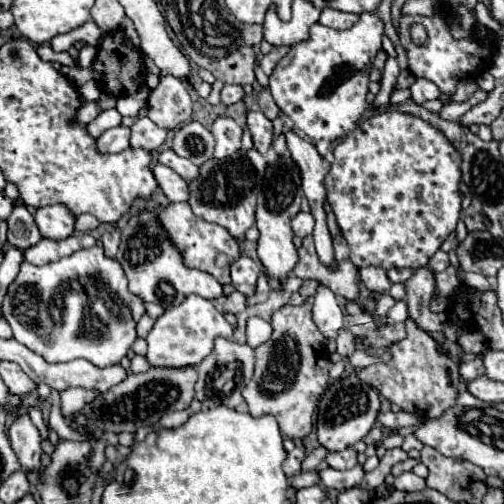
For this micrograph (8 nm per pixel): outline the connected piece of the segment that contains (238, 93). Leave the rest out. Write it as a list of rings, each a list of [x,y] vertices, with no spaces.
[[[227,84],[223,90],[221,90],[221,100],[223,100],[223,104],[235,104],[235,102],[239,102],[241,98],[243,98],[243,86],[239,86],[239,84]]]

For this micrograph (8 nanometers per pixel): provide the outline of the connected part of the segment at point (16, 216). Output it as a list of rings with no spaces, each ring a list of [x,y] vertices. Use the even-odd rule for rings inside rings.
[[[15,206],[11,216],[7,218],[7,242],[21,250],[37,244],[41,240],[39,228],[33,216],[27,212],[25,206]]]

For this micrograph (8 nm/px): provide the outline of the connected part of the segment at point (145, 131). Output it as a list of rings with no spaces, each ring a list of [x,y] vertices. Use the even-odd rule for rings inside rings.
[[[147,116],[137,118],[137,122],[131,126],[131,146],[135,148],[145,148],[149,152],[157,150],[163,146],[167,138],[165,128],[157,128]]]

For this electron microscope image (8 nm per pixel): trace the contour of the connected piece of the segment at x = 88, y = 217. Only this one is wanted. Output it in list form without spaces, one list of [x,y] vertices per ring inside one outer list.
[[[81,214],[77,216],[77,232],[87,232],[87,230],[95,230],[99,226],[99,220],[93,214]]]

